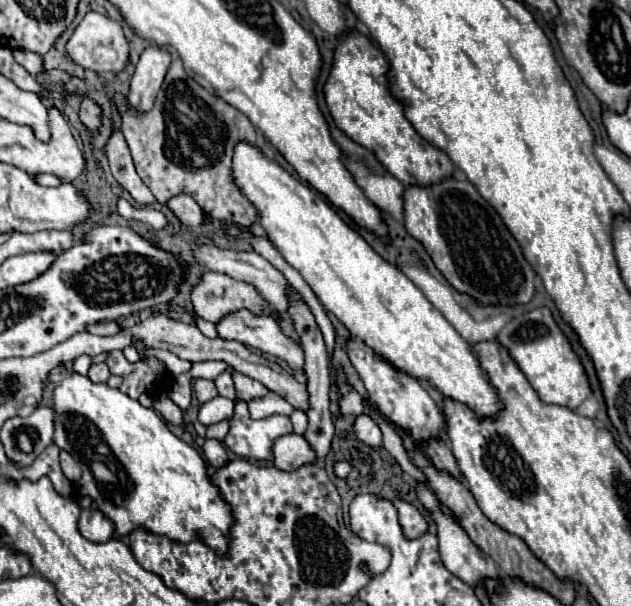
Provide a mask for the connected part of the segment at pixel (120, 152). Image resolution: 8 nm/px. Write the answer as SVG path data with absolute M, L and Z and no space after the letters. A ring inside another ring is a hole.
M113 129L107 145L105 145L105 153L111 165L111 175L119 181L119 185L139 203L139 205L153 205L155 197L151 195L151 191L147 189L147 185L141 181L141 177L135 171L133 165L133 157L129 153L129 145L125 145L125 137L119 129Z

